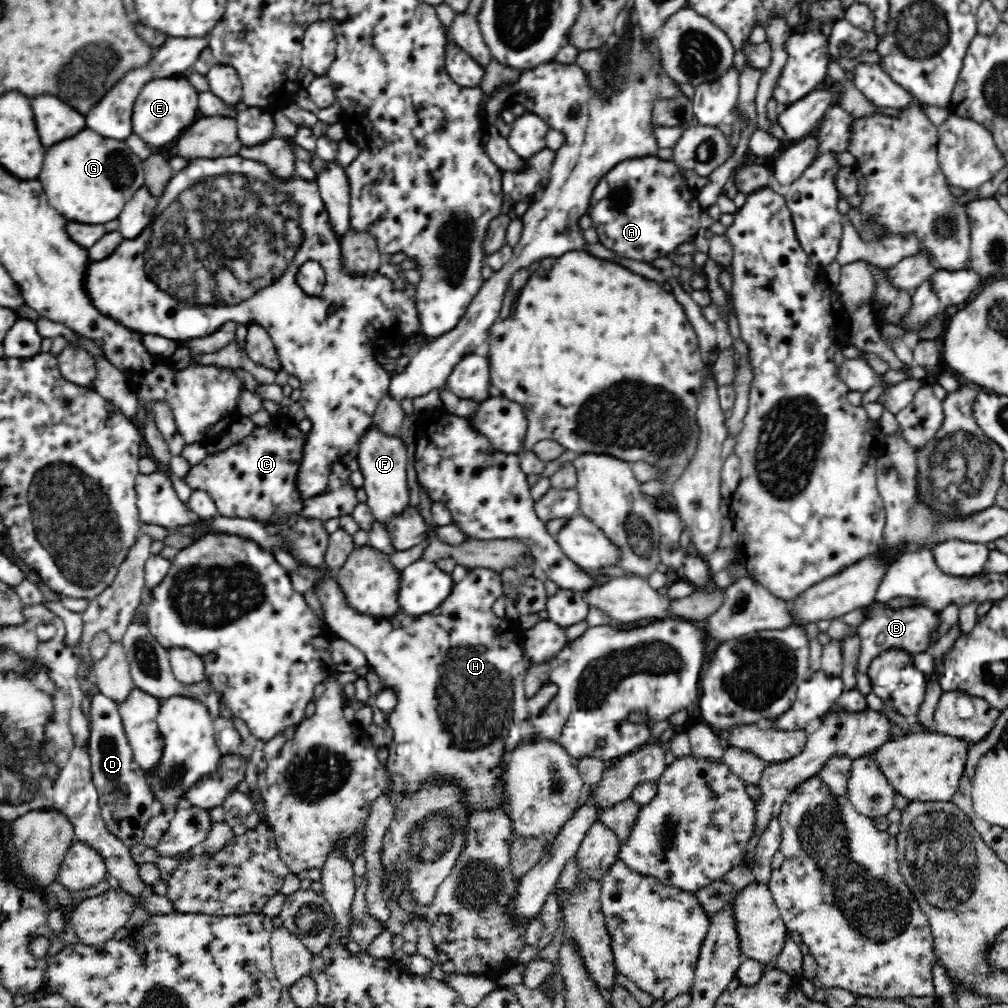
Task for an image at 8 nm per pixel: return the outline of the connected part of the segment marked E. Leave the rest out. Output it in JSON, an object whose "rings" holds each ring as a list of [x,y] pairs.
{"rings":[[[182,76],[151,80],[142,87],[138,100],[134,104],[132,113],[134,134],[138,134],[151,146],[164,146],[167,142],[176,140],[180,132],[196,120],[200,92],[194,90],[187,77],[184,77],[186,80],[180,78]]]}

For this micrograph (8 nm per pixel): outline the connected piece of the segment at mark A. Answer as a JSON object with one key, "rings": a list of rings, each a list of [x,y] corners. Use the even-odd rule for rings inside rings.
{"rings":[[[644,156],[623,160],[602,177],[590,200],[587,214],[592,226],[600,236],[600,244],[622,258],[632,258],[640,262],[652,262],[656,258],[666,258],[684,242],[692,242],[700,229],[700,218],[704,212],[698,201],[698,191],[691,188],[680,168],[673,160],[658,156]]]}

